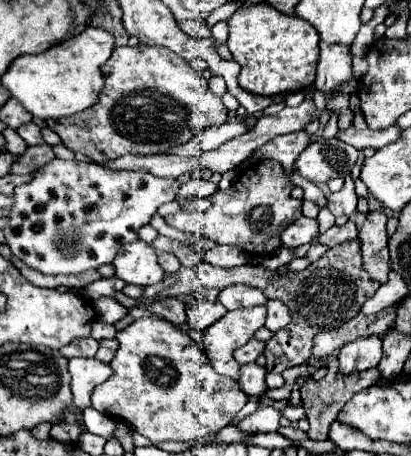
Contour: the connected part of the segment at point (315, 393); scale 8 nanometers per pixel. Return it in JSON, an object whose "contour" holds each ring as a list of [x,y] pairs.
{"contour":[[[330,356],[326,378],[322,378],[322,380],[318,380],[318,382],[316,382],[316,380],[310,380],[310,382],[306,382],[306,384],[300,388],[304,414],[306,414],[306,418],[310,420],[308,436],[310,436],[312,440],[328,440],[328,430],[330,430],[332,422],[338,420],[338,414],[340,414],[342,406],[344,406],[356,392],[360,392],[360,390],[372,386],[378,378],[380,378],[380,374],[376,374],[376,368],[366,370],[364,374],[342,376],[342,374],[338,372],[338,360],[336,360],[336,356]]]}

